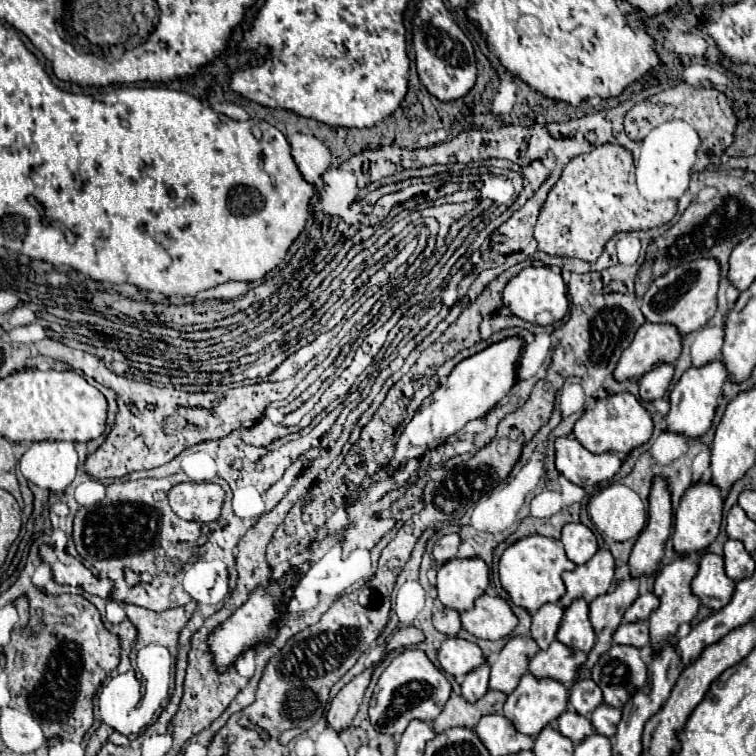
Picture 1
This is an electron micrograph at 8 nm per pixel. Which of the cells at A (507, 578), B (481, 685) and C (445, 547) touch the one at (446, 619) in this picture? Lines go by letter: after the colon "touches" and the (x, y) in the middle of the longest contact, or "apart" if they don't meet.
A: apart
B: apart
C: apart

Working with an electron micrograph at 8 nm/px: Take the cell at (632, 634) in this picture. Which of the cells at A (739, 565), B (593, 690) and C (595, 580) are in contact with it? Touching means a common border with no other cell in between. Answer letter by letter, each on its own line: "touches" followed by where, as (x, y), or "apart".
A: apart
B: apart
C: apart

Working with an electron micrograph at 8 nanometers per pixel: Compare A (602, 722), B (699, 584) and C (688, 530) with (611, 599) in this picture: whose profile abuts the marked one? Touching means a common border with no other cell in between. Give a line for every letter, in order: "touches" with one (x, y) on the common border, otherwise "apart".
A: apart
B: apart
C: apart

